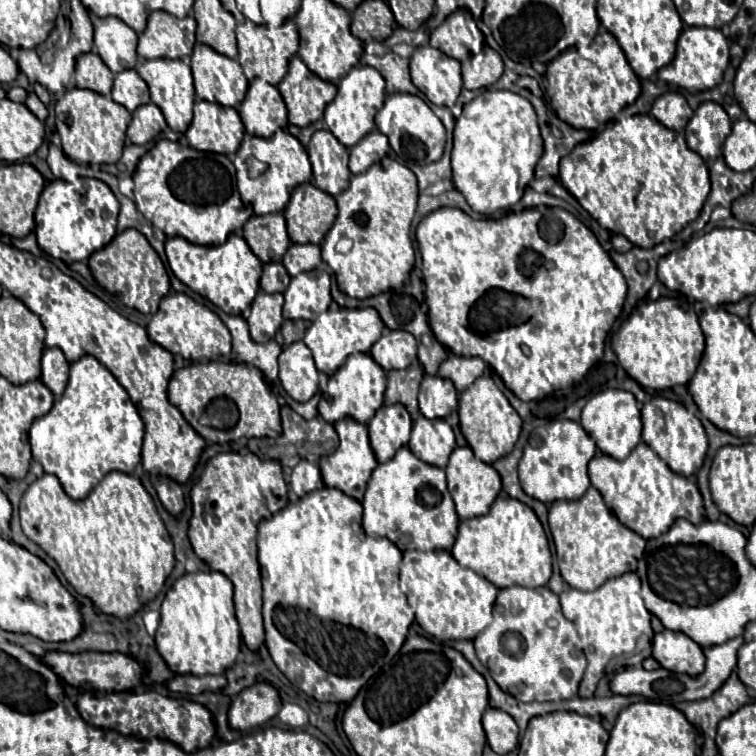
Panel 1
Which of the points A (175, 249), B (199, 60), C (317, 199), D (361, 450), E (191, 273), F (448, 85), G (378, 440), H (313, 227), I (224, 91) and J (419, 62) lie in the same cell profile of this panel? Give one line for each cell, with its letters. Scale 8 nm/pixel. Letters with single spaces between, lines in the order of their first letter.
A E
B I
C H
D
F J
G

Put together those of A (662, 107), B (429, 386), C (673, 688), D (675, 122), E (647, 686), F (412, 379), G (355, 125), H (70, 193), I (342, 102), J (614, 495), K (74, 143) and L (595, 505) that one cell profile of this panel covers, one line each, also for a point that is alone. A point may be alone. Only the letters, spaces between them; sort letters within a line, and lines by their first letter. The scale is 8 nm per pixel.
A D
B
C E
F
G I
H
J
K
L

